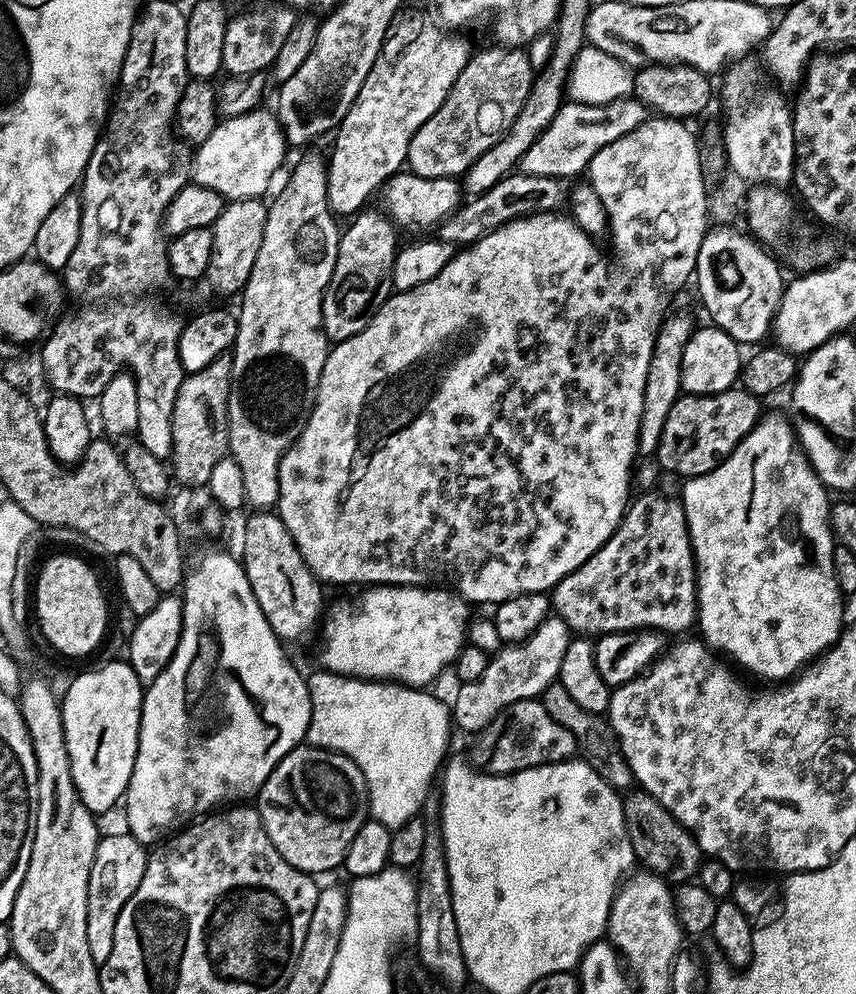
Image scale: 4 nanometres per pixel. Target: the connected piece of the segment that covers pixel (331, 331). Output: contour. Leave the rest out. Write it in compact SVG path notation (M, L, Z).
M361 210L351 217L349 228L345 227L338 242L338 262L334 262L334 274L330 274L330 282L322 298L322 326L329 341L339 342L346 338L354 338L372 320L372 315L384 305L392 287L392 263L398 251L396 244L397 225L383 211L368 212Z

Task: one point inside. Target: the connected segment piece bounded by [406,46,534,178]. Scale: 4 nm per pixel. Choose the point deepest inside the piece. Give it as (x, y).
(479, 109)

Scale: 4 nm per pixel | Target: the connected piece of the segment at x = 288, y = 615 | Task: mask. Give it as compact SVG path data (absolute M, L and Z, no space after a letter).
M256 510L244 524L244 572L266 614L266 622L274 630L281 642L304 640L317 631L326 608L326 599L320 593L321 581L306 566L290 530L280 521L279 515L272 510Z

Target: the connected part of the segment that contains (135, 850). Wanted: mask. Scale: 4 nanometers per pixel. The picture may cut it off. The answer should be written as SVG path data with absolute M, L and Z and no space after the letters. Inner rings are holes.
M131 834L124 836L108 836L99 841L94 854L94 862L90 870L90 886L88 887L88 905L86 906L86 946L90 946L90 958L98 966L103 966L106 958L110 958L110 950L114 950L114 926L118 926L118 914L122 914L122 906L138 890L138 882L142 882L142 874L148 865L149 853L145 845L139 844Z

